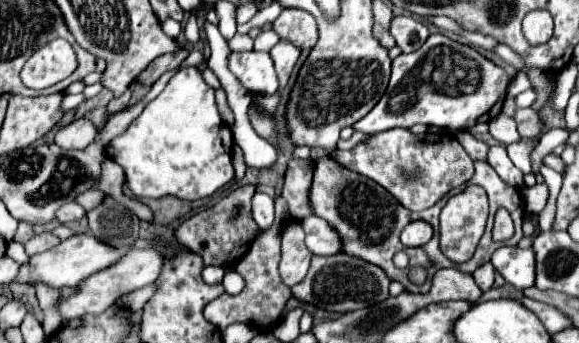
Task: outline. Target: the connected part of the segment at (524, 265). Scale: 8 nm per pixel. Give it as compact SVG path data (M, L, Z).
M501 247L491 257L491 265L517 289L535 285L535 253L531 249Z

